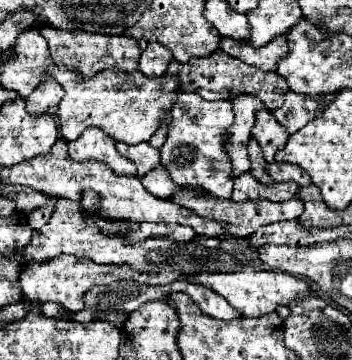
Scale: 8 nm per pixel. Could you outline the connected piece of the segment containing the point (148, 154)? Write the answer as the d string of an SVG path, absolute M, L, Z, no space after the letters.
M116 142L116 150L126 156L128 160L132 160L134 164L138 164L138 176L146 176L154 166L158 168L158 150L152 148L148 142L136 144L136 146L128 146L124 142Z

